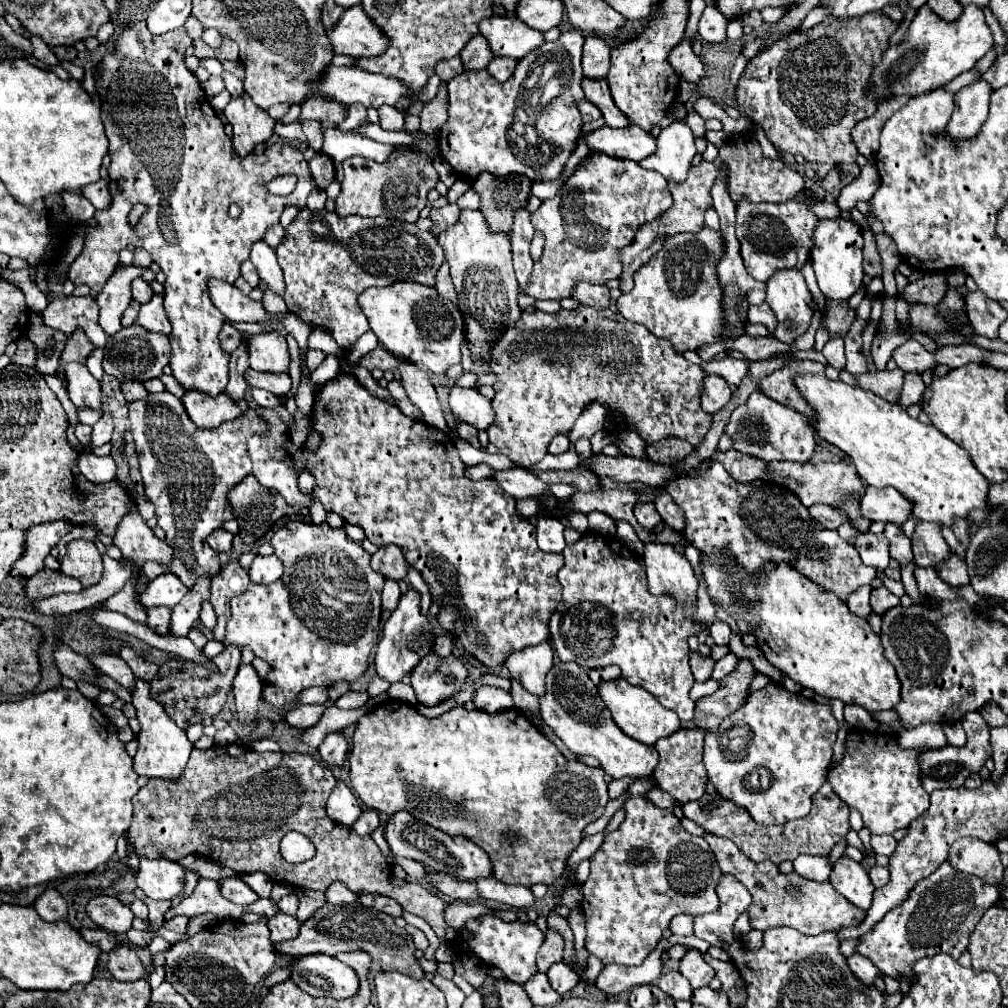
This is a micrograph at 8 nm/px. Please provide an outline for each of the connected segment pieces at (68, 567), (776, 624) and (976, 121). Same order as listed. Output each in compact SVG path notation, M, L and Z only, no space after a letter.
M70 541L66 545L66 555L62 559L60 571L64 575L76 577L82 587L92 587L102 579L102 557L92 541Z
M720 553L720 555L704 555L702 573L708 585L708 595L718 599L720 605L728 611L728 615L734 617L740 635L754 633L762 643L766 659L780 671L788 673L788 677L800 683L802 687L812 689L814 693L828 699L840 699L848 705L860 705L870 713L892 709L900 701L898 675L892 663L884 659L880 637L872 631L868 621L854 615L842 599L836 599L836 595L822 591L816 583L800 575L790 565L786 563L770 565L762 571L760 579L754 581L752 577L746 575L746 571L740 565L736 565L736 561L732 563L732 559L722 557Z
M982 79L954 93L954 113L946 127L950 139L972 139L988 117L988 99L992 89Z

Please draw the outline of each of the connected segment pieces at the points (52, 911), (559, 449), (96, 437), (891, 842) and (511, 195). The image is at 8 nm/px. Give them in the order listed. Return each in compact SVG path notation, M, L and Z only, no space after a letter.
M46 889L36 901L34 909L44 921L60 921L66 919L66 901L56 889Z
M558 433L558 435L552 439L552 443L550 443L550 447L548 447L548 453L564 453L564 451L568 451L568 447L570 447L568 435Z
M102 415L102 419L94 425L94 431L92 431L92 441L88 447L82 447L82 453L88 455L92 453L94 447L100 447L104 443L108 443L112 439L112 429L114 429L114 423L112 423L112 417L110 415Z
M872 835L870 843L872 843L874 853L888 855L888 857L892 855L892 851L894 851L894 849L896 849L896 845L898 845L898 841L896 841L892 835Z
M482 173L472 183L472 189L480 195L480 213L492 233L510 233L514 223L514 213L526 207L530 197L532 181L526 175L492 177Z

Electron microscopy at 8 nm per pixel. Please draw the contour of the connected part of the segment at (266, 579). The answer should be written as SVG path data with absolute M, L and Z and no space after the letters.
M256 555L250 565L250 581L252 583L272 583L282 575L282 563L276 555Z

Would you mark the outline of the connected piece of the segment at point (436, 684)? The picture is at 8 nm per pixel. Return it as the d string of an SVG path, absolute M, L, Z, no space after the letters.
M426 655L412 671L412 687L422 705L434 707L450 699L460 689L460 679L466 677L464 665L456 657L440 659L438 655Z

